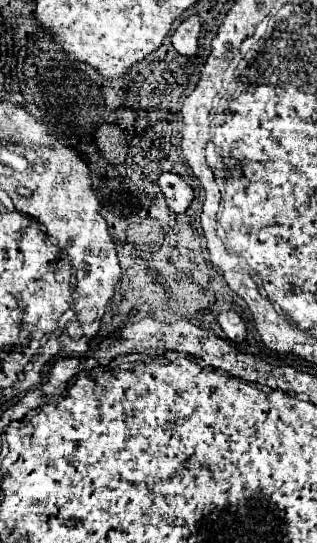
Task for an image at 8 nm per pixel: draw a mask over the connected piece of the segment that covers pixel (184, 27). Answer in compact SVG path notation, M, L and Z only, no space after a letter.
M190 16L180 22L176 32L172 34L172 44L182 56L194 56L198 50L198 36L200 36L200 18Z

